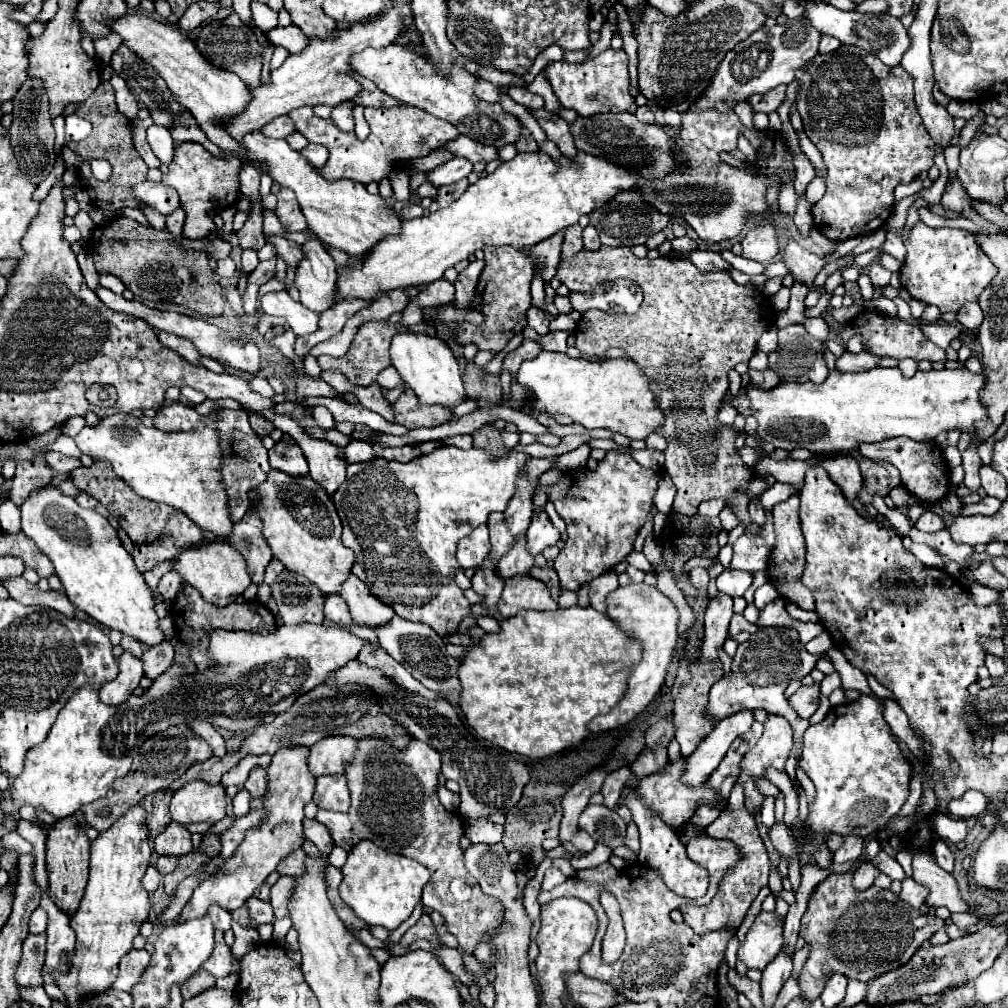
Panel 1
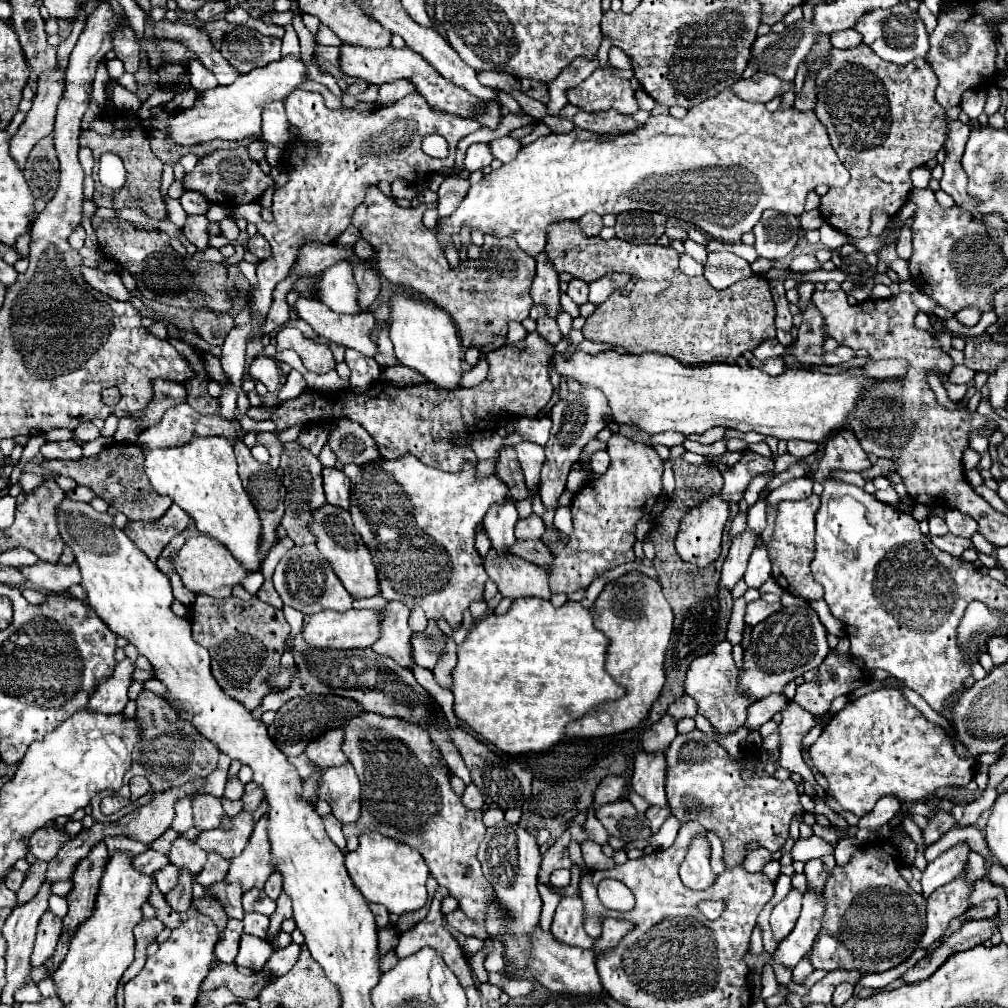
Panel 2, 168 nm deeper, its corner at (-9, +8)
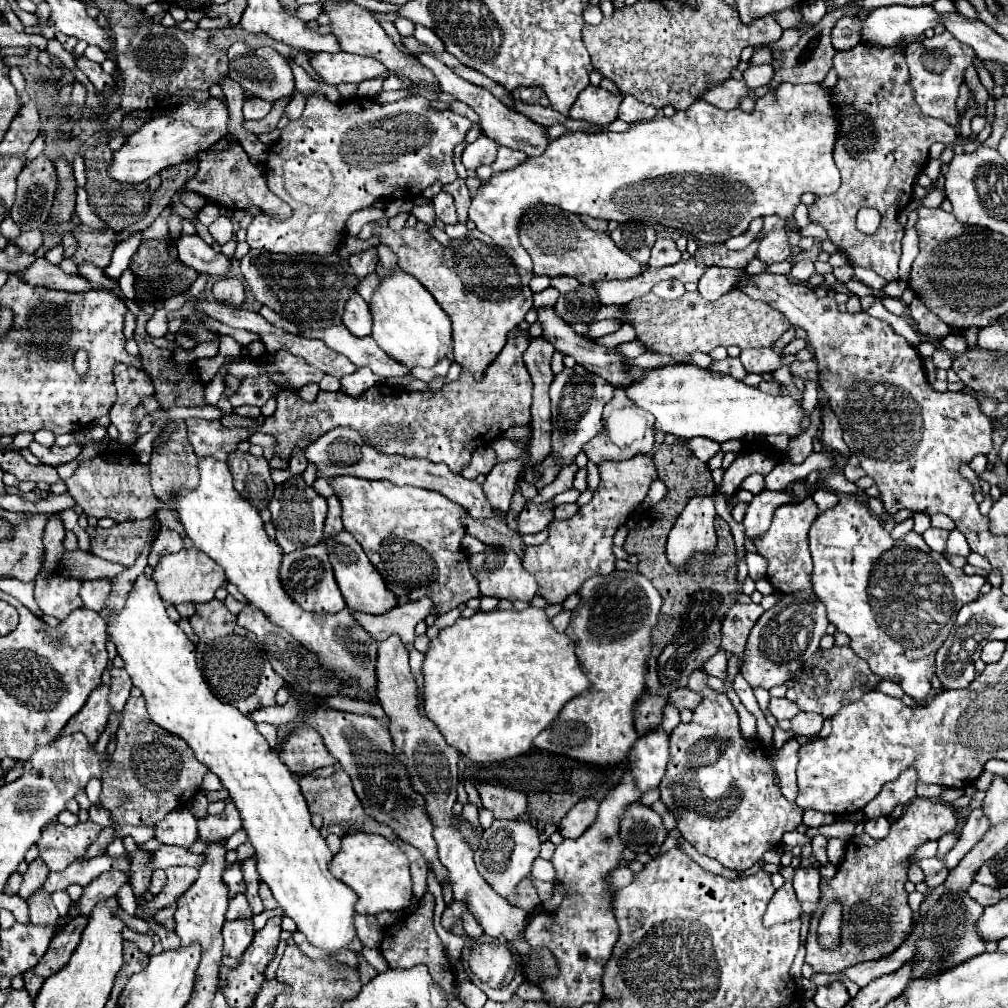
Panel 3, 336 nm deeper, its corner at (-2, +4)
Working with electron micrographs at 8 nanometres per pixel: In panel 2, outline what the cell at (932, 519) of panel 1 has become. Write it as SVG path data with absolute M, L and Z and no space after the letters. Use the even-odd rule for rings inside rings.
M932 515L932 517L928 519L928 525L930 525L930 535L946 535L946 533L948 533L944 517L936 517L936 515Z

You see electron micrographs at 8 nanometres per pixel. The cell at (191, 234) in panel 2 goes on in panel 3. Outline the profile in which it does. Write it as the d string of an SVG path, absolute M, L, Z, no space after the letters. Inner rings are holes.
M183 235L177 239L179 259L199 273L211 277L223 277L231 271L231 259L223 253L215 253L199 235Z

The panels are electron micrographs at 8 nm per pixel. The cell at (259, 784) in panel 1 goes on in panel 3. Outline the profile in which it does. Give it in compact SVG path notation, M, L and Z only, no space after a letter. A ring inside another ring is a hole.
M227 803L225 809L215 817L207 815L199 819L199 841L213 843L217 839L229 839L235 831L241 829L241 817L233 803Z

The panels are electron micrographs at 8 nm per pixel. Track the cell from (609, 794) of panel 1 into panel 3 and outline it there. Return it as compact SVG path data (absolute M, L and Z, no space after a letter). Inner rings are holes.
M581 799L575 807L569 809L569 813L559 823L559 833L565 839L577 839L583 835L583 831L595 821L599 803L593 799Z

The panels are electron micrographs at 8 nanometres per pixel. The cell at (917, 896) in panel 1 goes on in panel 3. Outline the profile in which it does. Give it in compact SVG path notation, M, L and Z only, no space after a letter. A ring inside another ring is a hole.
M973 809L971 815L965 819L957 845L945 855L945 867L947 869L957 867L957 863L973 849L973 845L983 837L983 833L987 829L989 829L989 821L987 821L983 809Z

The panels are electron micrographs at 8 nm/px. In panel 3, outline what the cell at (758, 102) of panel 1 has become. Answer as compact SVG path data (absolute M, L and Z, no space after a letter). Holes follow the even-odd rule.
M727 79L723 83L717 83L713 87L707 87L699 99L719 107L719 109L735 109L739 107L739 99L747 97L751 91L747 89L745 81Z

